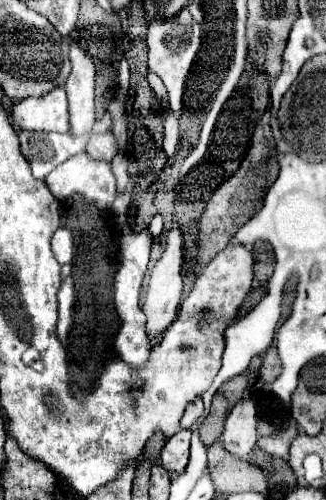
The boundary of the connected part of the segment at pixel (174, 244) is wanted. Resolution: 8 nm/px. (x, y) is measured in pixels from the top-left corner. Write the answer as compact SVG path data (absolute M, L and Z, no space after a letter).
M173 223L173 227L167 233L167 247L163 257L157 261L157 265L151 271L149 277L149 287L147 287L147 295L145 295L145 305L143 305L143 313L147 315L147 333L149 335L159 335L163 333L175 319L177 319L177 311L179 311L179 303L181 303L181 291L183 291L183 231L179 223Z

